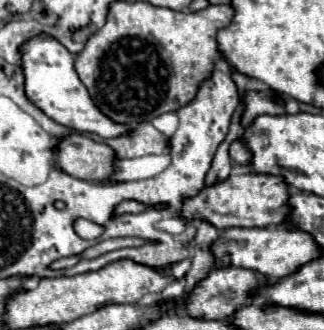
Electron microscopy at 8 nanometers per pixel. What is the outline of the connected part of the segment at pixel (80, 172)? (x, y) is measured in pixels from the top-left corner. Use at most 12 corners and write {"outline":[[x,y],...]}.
{"outline":[[71,132],[59,140],[57,168],[89,182],[105,182],[115,154]]}

